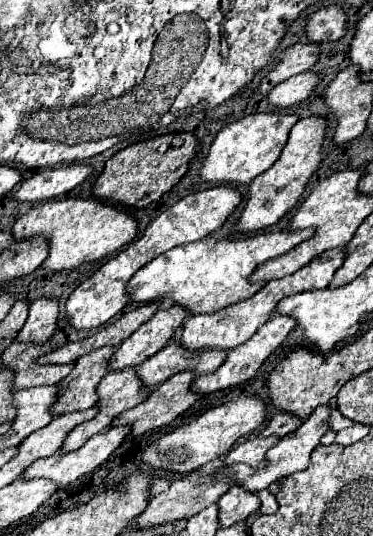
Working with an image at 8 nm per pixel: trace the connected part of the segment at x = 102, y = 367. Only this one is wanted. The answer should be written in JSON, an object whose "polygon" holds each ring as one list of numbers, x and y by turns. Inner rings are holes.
{"polygon":[[101,347,75,363,75,369,59,383,63,393,53,405,55,415,97,405,97,385,109,373,109,359,115,351,117,347]]}

